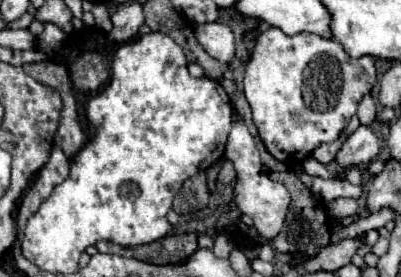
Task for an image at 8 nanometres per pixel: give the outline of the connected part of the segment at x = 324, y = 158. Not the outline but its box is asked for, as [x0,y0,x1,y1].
[313,118,359,164]

